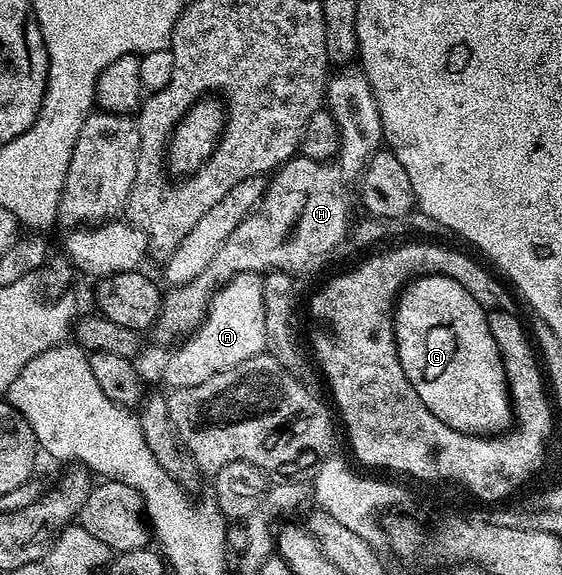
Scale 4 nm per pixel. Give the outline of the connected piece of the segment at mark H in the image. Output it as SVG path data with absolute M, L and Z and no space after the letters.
M302 157L288 159L270 176L267 191L258 207L245 217L245 221L241 221L241 225L237 225L237 229L233 229L233 233L229 233L221 249L217 249L217 257L213 257L213 261L209 261L209 265L205 265L205 269L201 269L197 277L193 277L188 283L172 286L171 292L168 295L166 292L162 296L157 318L160 337L179 341L196 331L207 316L207 308L211 306L211 296L233 276L250 271L296 273L295 271L301 270L302 267L309 266L314 259L329 254L339 242L343 243L349 234L347 191L343 186L345 186L345 180L334 162L318 163Z

